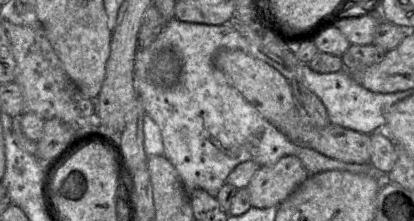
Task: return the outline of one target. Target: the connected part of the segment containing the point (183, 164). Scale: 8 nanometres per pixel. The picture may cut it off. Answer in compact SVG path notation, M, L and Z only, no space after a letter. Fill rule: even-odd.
M173 18L150 45L138 48L135 55L136 95L145 113L160 128L164 156L174 165L190 192L203 189L216 197L227 176L240 163L254 161L259 166L269 166L288 155L298 157L310 175L345 170L371 175L380 185L390 183L387 174L370 163L345 163L291 141L268 122L216 68L214 56L225 49L241 50L269 64L288 81L294 78L293 72L262 53L229 23L207 25Z

